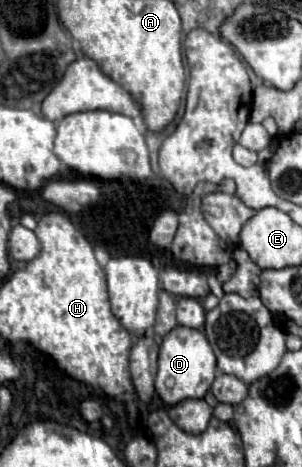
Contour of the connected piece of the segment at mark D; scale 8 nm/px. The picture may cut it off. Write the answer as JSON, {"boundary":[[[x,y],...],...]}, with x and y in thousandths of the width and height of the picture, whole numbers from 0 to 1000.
{"boundary":[[[579,698],[533,732],[526,741],[526,792],[513,809],[513,835],[526,852],[553,865],[573,869],[613,852],[672,852],[685,835],[705,822],[712,809],[712,758],[666,707],[646,702],[613,702],[613,698]]]}

